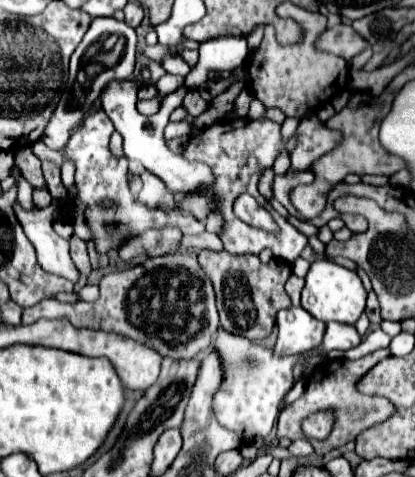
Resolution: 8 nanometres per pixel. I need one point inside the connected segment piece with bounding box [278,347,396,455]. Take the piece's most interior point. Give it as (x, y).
(332, 385)

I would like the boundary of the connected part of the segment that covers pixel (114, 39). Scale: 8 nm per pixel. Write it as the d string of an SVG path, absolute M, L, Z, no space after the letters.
M96 17L86 31L84 39L76 47L70 57L70 77L66 83L66 91L62 93L54 117L48 123L42 141L52 149L62 149L70 139L70 129L80 121L82 113L100 97L104 85L112 79L132 79L136 62L137 34L124 21L116 21L114 17Z

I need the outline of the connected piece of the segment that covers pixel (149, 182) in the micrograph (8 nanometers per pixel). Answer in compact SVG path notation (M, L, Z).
M144 169L144 171L138 173L138 177L140 177L140 181L142 181L142 189L140 189L140 193L138 193L140 201L144 201L144 203L148 203L148 205L160 205L160 203L164 201L166 205L174 207L174 197L172 197L172 193L166 191L166 185L164 185L156 175L152 175L152 173L148 173L148 171Z

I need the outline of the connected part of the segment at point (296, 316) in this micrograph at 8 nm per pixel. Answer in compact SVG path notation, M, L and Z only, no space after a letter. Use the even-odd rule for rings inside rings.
M302 307L280 309L276 315L276 325L278 325L278 341L274 353L280 355L294 355L304 353L306 349L314 349L316 345L320 345L326 329L322 321L314 319Z

